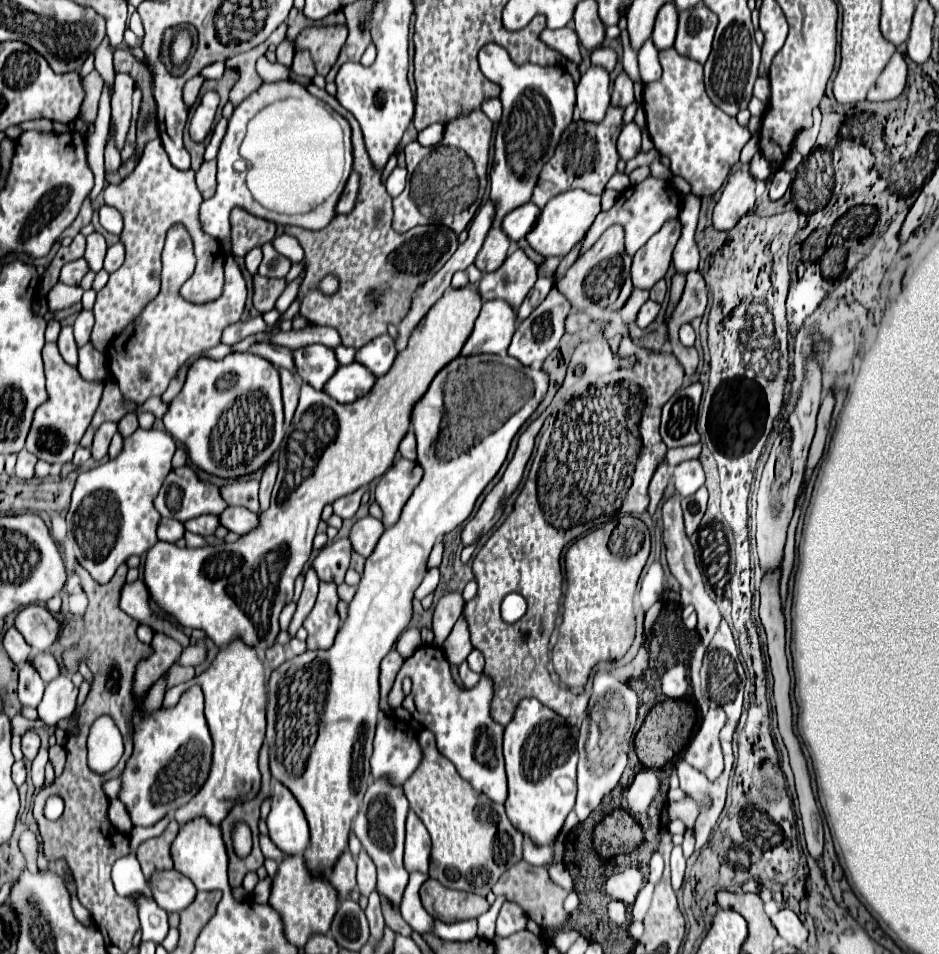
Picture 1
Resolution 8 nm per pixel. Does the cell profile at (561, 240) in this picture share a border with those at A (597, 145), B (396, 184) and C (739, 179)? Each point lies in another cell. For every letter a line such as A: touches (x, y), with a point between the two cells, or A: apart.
A: touches (568, 191)
B: apart
C: apart

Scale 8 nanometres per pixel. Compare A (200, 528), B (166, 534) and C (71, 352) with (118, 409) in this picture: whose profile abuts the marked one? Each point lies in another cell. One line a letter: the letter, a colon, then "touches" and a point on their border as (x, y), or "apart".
A: apart
B: apart
C: apart

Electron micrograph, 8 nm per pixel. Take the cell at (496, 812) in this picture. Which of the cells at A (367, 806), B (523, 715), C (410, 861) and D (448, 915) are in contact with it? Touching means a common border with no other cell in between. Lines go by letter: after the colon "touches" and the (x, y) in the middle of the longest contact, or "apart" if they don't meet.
A: touches (406, 798)
B: touches (510, 821)
C: touches (429, 835)
D: touches (456, 889)

